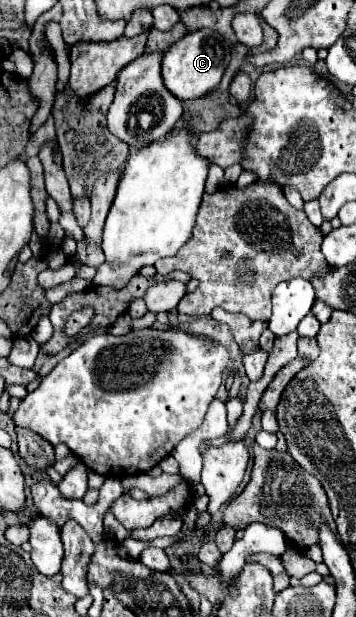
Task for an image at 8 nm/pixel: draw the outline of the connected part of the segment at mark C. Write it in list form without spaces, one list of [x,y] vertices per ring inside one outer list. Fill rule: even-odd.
[[[199,29],[199,31],[187,33],[183,39],[173,43],[169,51],[163,55],[163,61],[161,61],[163,83],[181,101],[193,101],[193,99],[205,97],[207,93],[219,87],[221,77],[229,65],[229,59],[231,59],[231,47],[217,31]]]

